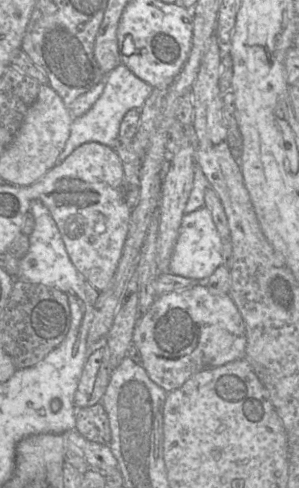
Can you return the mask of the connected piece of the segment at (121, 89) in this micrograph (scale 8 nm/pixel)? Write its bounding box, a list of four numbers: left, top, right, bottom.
[57,63,153,162]

